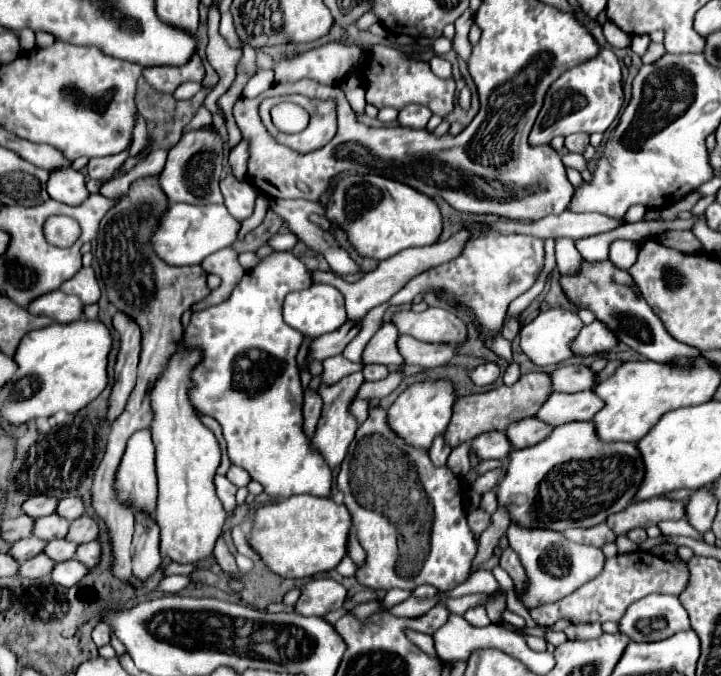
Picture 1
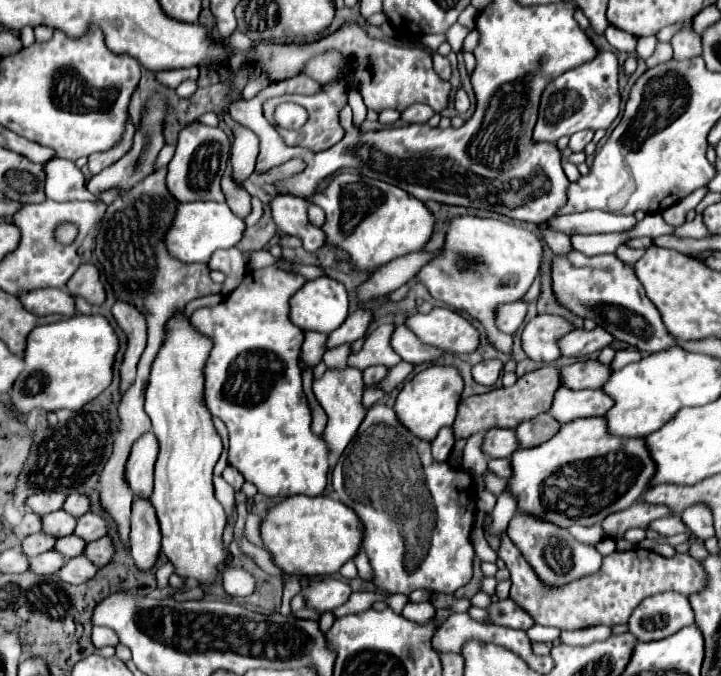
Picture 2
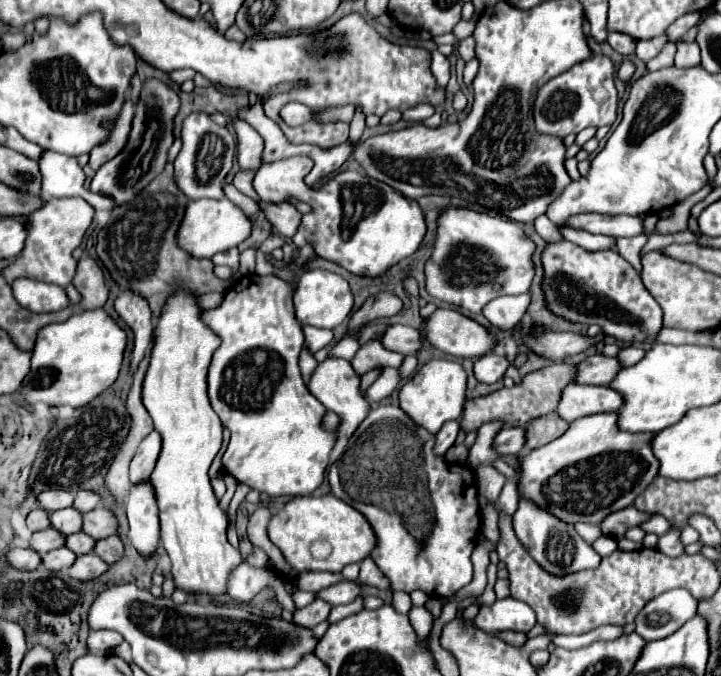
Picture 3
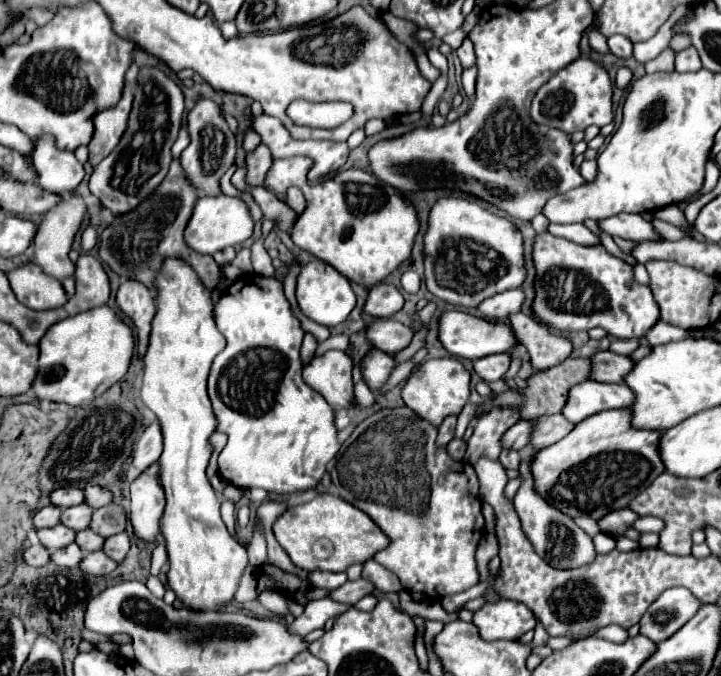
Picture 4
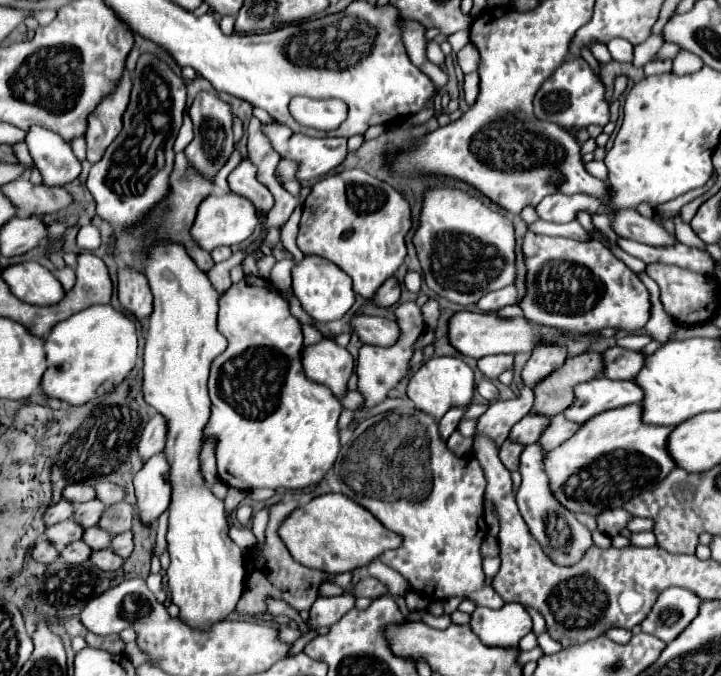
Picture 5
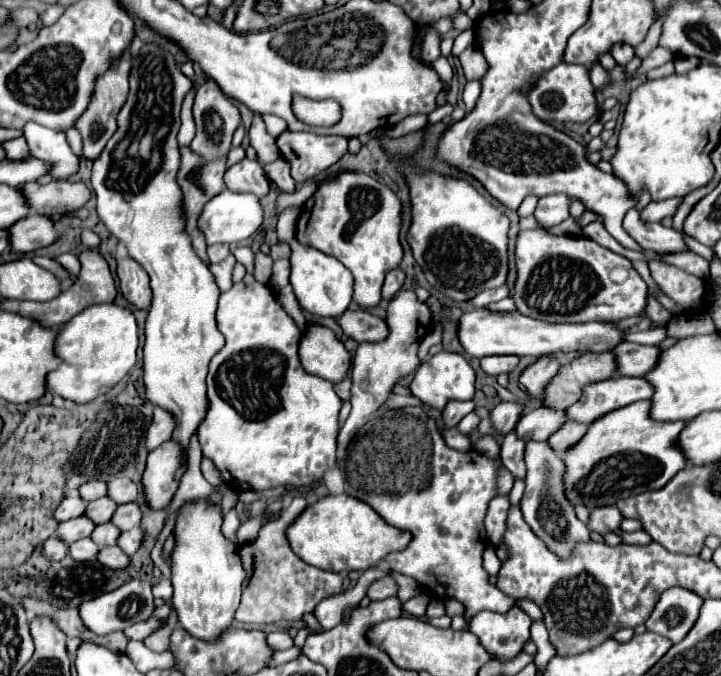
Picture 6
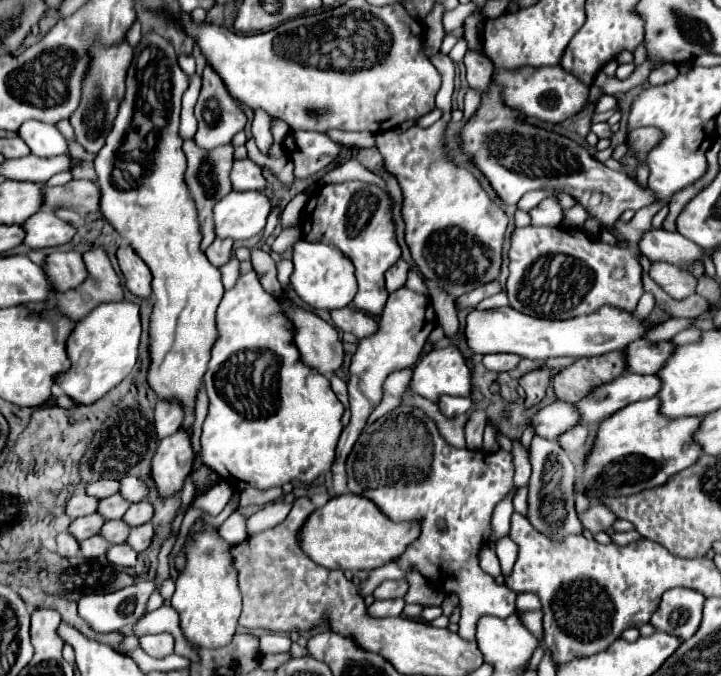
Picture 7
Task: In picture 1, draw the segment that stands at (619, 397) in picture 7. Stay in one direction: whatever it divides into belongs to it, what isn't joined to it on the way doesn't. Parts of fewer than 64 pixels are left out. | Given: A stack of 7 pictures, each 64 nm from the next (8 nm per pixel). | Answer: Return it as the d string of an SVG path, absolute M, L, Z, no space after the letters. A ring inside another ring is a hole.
M592 390L574 394L552 392L536 412L536 418L550 426L562 426L566 422L588 422L600 408L602 400L596 398Z

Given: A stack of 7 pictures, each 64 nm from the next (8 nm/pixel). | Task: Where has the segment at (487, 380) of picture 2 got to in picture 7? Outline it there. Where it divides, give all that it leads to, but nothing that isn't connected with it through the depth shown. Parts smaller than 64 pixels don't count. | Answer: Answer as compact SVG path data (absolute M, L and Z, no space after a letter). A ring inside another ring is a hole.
M488 354L482 360L482 364L494 372L514 370L518 366L518 362L520 362L520 356L516 356L516 354Z

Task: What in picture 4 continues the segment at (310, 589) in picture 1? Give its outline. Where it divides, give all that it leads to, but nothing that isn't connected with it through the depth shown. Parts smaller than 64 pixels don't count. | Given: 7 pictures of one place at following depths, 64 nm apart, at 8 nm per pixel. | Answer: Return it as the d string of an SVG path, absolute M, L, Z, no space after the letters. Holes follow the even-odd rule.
M360 578L360 580L356 580L356 582L350 582L350 580L348 580L348 582L342 584L340 588L332 590L332 592L330 592L330 598L332 598L334 602L354 606L360 598L364 598L366 594L372 594L372 592L374 592L374 586L372 586L368 580Z

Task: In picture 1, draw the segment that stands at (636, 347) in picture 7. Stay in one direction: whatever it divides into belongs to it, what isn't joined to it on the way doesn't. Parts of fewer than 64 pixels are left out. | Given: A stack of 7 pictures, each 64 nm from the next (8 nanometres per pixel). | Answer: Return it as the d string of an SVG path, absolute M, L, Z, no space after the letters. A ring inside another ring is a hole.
M564 366L550 374L552 392L580 392L594 388L594 372L588 366Z

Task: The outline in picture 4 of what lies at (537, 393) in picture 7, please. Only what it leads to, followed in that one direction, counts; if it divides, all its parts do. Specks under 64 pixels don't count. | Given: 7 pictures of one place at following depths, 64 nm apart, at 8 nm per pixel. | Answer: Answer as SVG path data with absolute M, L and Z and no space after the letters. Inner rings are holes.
M524 312L510 316L508 320L520 344L528 348L532 364L536 366L538 372L564 362L572 354L574 346L570 338L548 332L544 326L538 326L532 318L528 318Z

